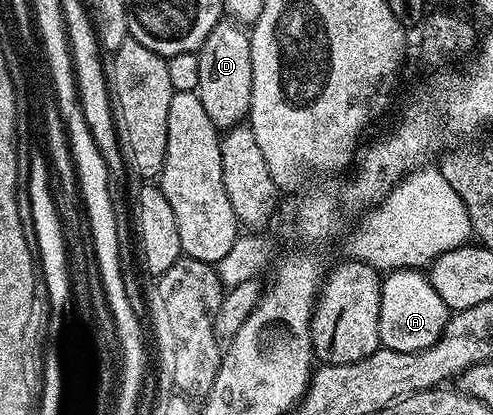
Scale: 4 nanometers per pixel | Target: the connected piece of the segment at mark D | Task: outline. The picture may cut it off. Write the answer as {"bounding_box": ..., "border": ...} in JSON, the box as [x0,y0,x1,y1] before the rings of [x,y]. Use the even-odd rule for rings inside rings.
{"bounding_box":[195,18,252,129],"border":[[[221,18],[198,52],[198,85],[195,93],[206,109],[206,117],[217,129],[241,126],[252,104],[251,34],[237,20]]]}

